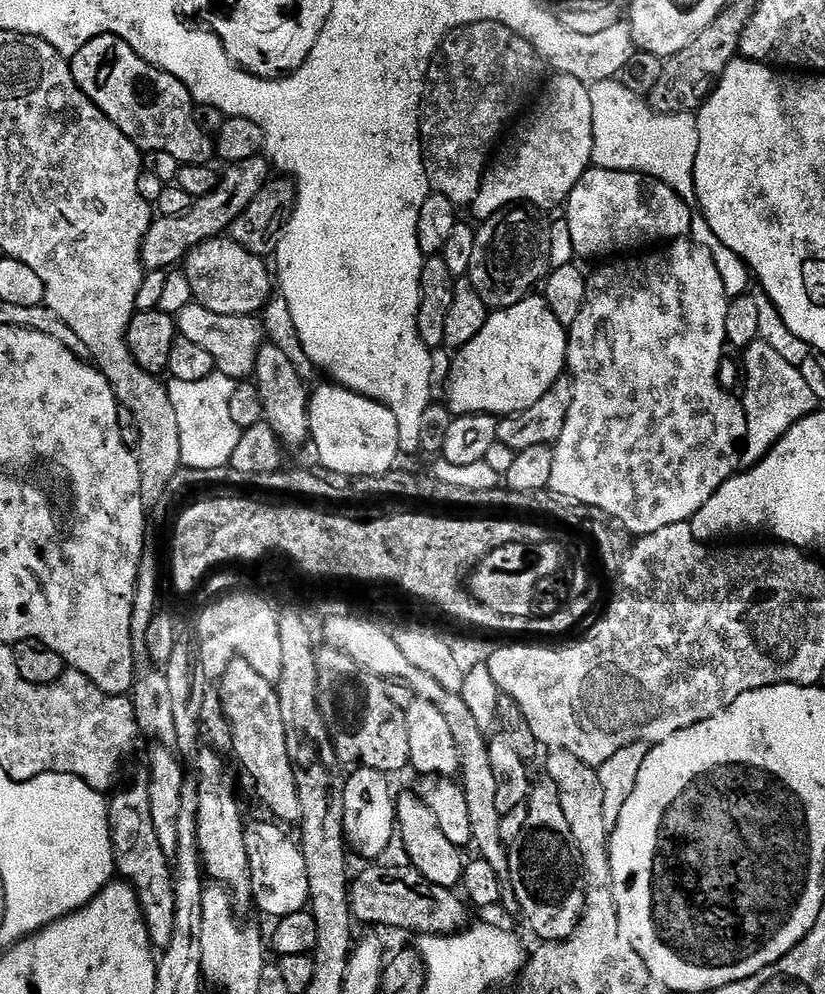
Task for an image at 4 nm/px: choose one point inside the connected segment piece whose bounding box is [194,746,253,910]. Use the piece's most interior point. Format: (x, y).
(220, 825)

